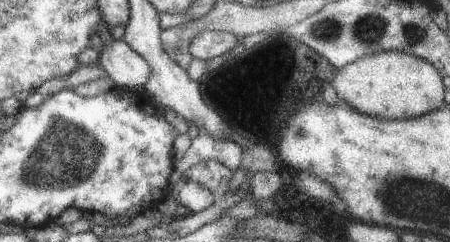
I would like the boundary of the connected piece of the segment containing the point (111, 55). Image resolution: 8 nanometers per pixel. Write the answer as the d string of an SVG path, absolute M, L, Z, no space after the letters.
M106 38L96 65L104 69L117 86L131 90L142 90L151 76L150 64L122 39Z

